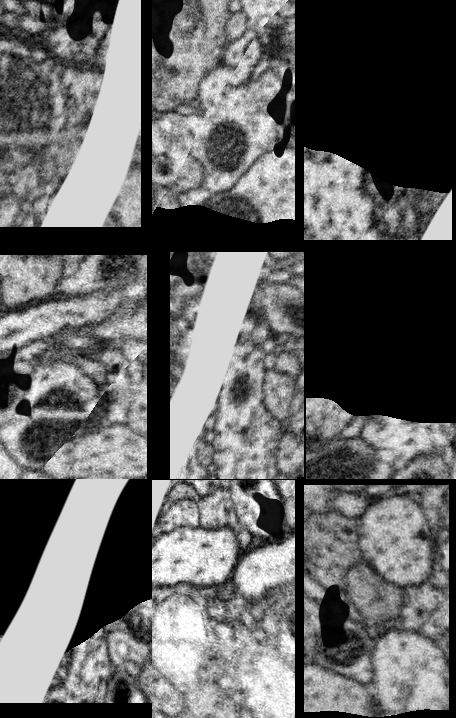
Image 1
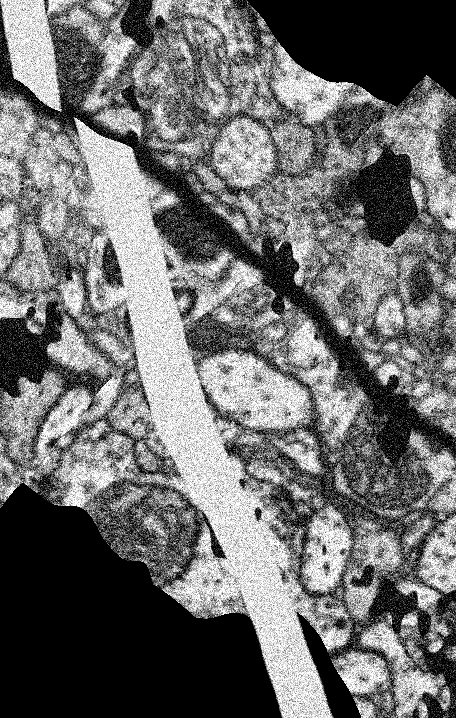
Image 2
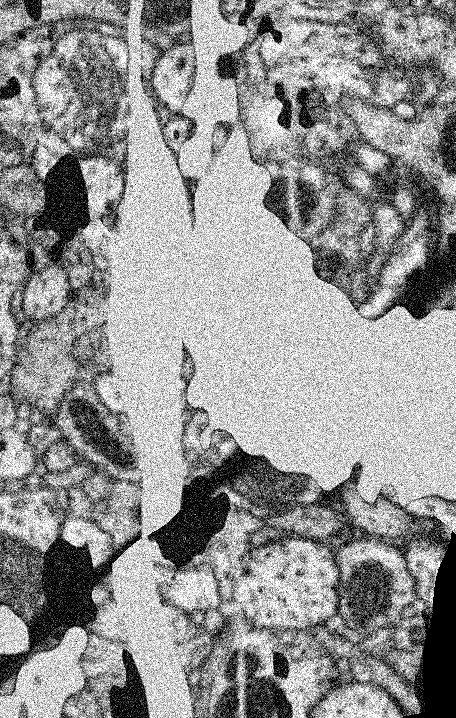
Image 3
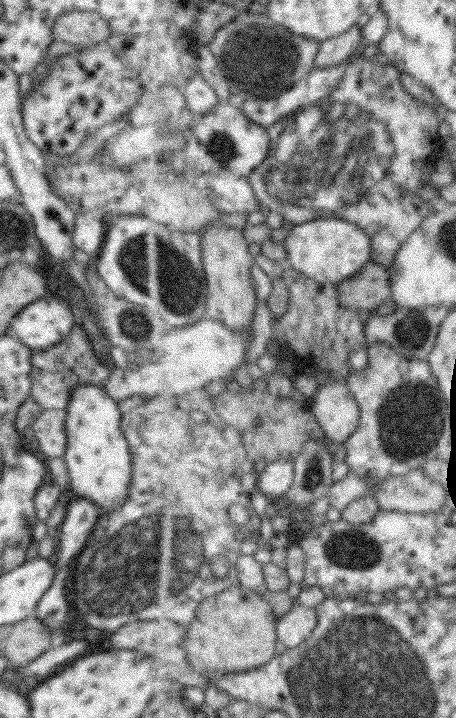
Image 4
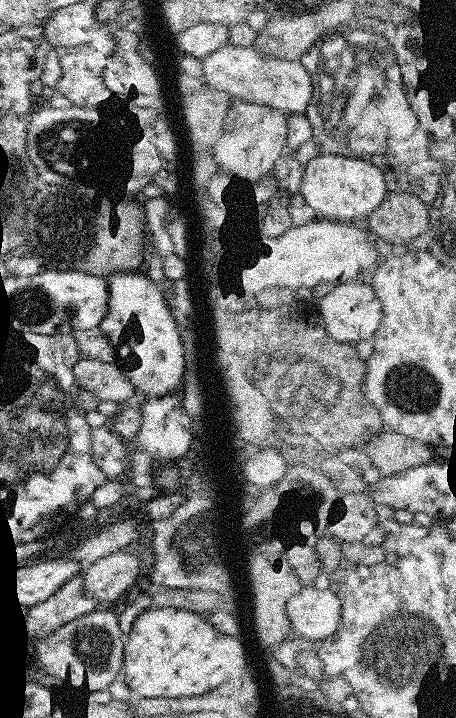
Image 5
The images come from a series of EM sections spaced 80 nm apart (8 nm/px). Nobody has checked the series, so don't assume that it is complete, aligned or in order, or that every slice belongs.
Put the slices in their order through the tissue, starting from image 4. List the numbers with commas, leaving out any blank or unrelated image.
4, 2, 1, 3, 5

